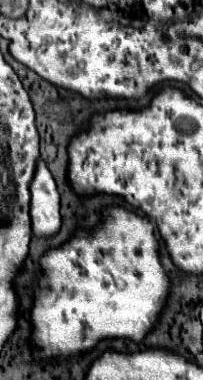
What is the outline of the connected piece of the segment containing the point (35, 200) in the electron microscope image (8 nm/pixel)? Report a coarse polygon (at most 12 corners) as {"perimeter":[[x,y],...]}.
{"perimeter":[[44,160],[30,184],[36,236],[60,230],[60,194]]}

